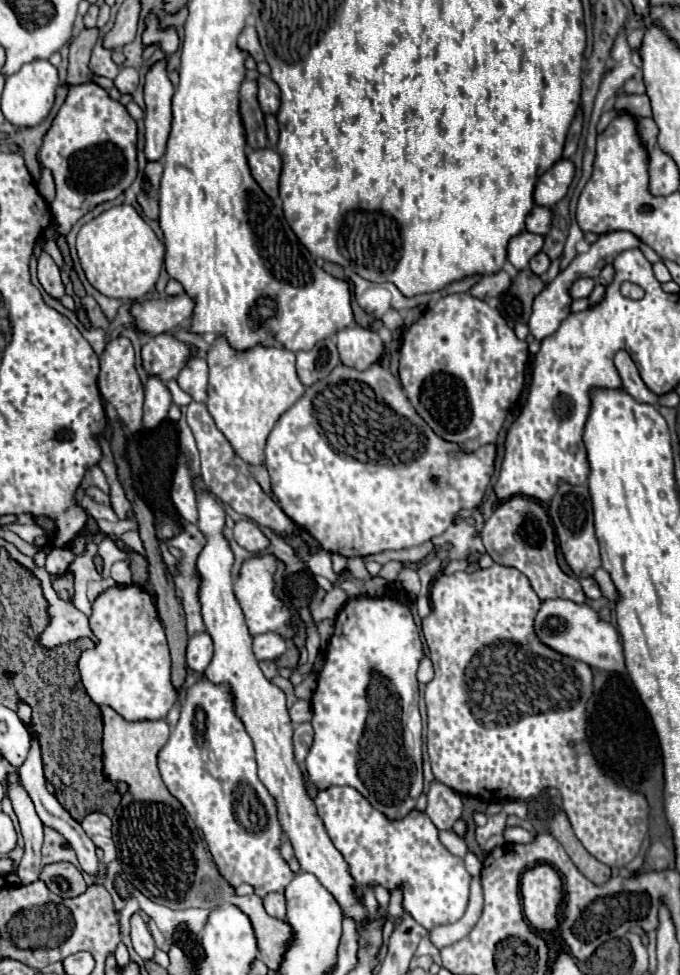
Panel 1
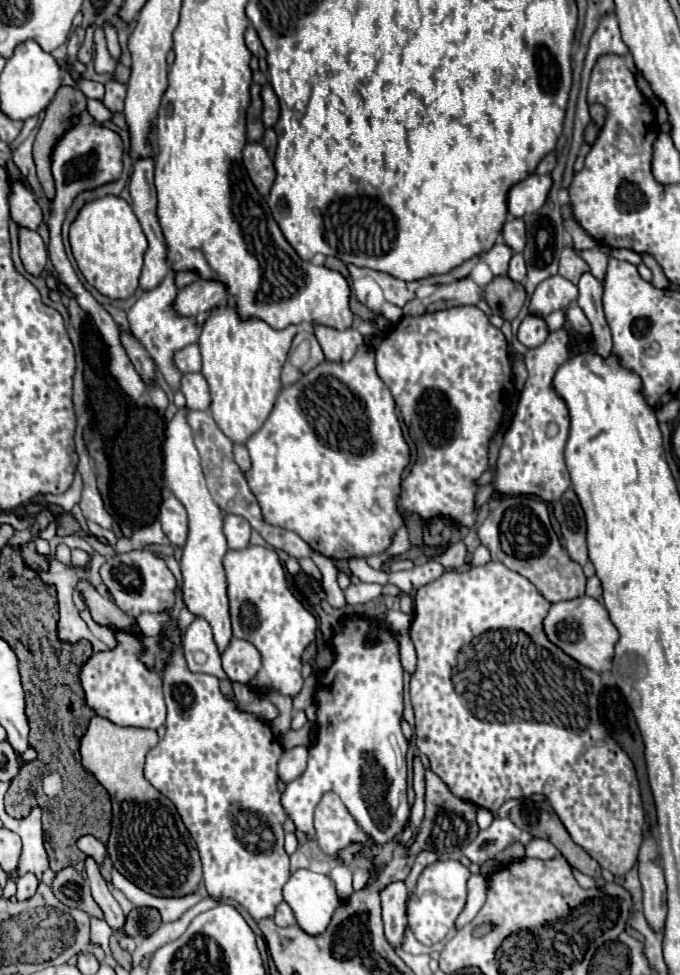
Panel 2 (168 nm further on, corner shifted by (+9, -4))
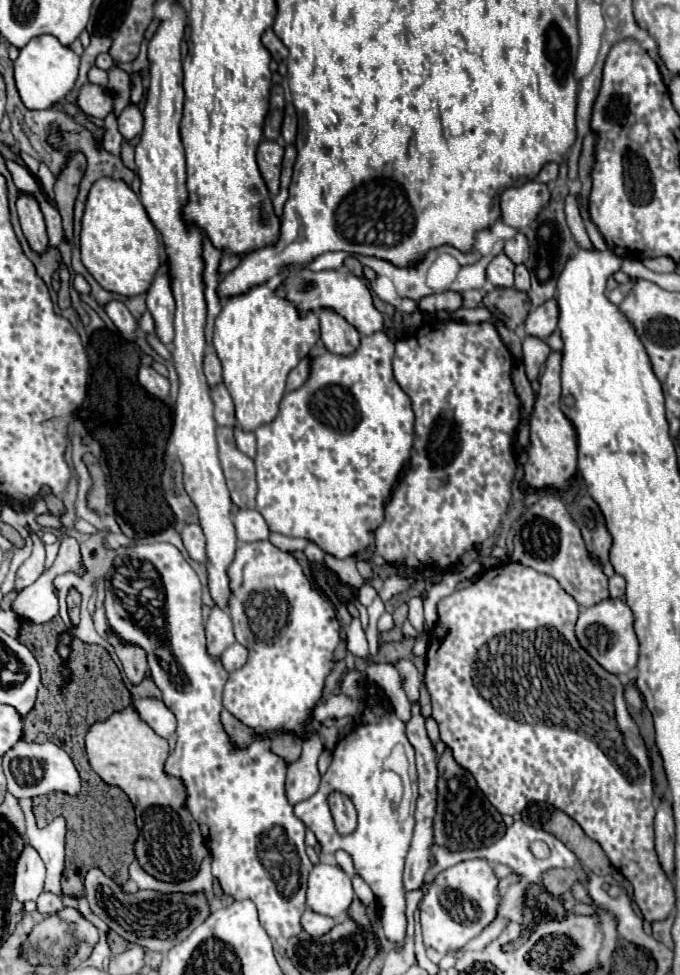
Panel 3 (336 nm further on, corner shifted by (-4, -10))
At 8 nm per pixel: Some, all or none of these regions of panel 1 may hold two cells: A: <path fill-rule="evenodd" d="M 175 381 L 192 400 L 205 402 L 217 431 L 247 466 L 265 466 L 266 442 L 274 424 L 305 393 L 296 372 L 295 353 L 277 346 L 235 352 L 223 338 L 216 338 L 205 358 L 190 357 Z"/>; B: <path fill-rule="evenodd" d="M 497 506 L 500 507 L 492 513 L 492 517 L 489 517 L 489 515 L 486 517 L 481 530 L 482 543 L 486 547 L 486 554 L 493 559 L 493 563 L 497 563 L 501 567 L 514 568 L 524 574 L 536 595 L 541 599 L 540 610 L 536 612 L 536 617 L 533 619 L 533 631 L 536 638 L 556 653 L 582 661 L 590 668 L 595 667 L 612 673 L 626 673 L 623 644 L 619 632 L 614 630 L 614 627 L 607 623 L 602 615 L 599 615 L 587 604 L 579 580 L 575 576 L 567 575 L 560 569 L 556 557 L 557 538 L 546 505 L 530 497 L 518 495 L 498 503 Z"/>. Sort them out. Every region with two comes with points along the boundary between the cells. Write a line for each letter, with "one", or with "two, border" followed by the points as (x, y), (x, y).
A: two, border (205, 357), (208, 367), (205, 401)
B: two, border (541, 601), (546, 598), (558, 597), (566, 598), (576, 603), (586, 602)

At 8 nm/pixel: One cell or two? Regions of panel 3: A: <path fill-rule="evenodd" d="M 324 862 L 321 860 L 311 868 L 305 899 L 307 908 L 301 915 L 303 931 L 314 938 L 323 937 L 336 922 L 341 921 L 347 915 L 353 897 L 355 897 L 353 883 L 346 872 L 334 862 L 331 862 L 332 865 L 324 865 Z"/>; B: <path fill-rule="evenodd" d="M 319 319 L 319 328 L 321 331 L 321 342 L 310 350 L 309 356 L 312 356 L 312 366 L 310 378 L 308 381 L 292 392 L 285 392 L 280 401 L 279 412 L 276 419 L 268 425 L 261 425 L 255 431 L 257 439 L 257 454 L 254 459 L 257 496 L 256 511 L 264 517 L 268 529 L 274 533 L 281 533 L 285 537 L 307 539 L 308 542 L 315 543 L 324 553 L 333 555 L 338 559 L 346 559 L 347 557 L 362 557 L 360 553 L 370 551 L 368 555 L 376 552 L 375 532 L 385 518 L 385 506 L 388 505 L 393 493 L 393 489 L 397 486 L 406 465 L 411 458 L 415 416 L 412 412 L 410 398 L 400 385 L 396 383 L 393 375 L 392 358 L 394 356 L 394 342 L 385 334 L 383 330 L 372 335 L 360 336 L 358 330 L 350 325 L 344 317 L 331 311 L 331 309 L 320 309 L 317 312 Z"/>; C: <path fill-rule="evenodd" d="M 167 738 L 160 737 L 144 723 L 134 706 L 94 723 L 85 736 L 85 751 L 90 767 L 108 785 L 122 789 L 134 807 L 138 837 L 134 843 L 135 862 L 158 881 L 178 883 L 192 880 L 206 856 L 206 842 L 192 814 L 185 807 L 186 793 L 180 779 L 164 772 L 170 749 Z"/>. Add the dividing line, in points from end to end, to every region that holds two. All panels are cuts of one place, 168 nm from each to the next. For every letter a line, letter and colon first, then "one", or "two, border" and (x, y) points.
A: two, border (307, 908), (322, 914), (337, 921)
B: two, border (361, 336), (358, 348), (347, 355), (329, 352), (320, 342)
C: one

